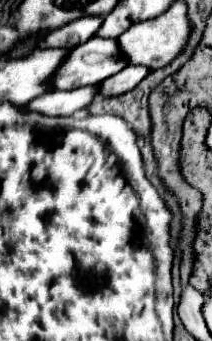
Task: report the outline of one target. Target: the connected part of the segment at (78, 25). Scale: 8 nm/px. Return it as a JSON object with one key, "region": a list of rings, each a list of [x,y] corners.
{"region":[[[85,16],[85,18],[77,18],[49,34],[45,34],[45,42],[41,42],[41,46],[37,48],[49,48],[49,46],[65,46],[67,50],[87,42],[89,38],[95,36],[97,28],[101,26],[103,18],[101,16]]]}

